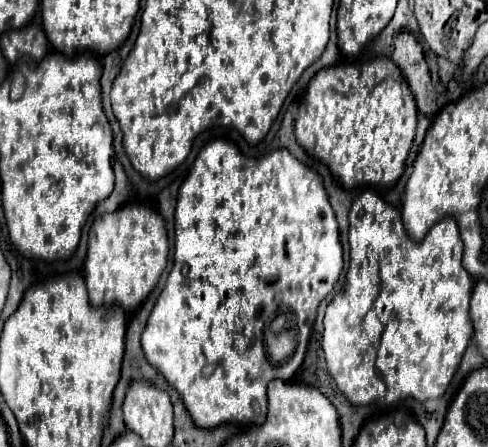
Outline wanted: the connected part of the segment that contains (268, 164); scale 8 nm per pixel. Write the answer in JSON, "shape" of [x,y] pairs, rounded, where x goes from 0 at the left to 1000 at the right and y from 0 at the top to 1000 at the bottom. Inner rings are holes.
{"shape":[[[434,313],[426,318],[402,349],[385,398],[377,403],[377,412],[369,416],[365,430],[365,461],[361,461],[361,555],[357,555],[357,595],[352,609],[344,617],[340,644],[332,649],[307,711],[299,725],[299,738],[291,747],[291,783],[299,792],[299,805],[365,872],[365,881],[373,886],[398,949],[414,953],[414,957],[439,957],[447,949],[459,944],[496,944],[496,949],[537,949],[545,935],[545,864],[549,855],[574,846],[582,855],[590,855],[607,828],[615,823],[619,805],[623,805],[623,787],[631,774],[631,756],[635,743],[643,734],[643,716],[648,716],[648,694],[656,685],[656,676],[668,667],[672,653],[680,653],[684,635],[693,631],[697,613],[701,613],[701,550],[697,550],[697,528],[693,528],[693,501],[689,501],[689,483],[684,470],[676,461],[668,421],[664,421],[664,403],[660,394],[643,380],[623,371],[611,353],[602,353],[590,336],[561,336],[557,345],[541,349],[516,380],[516,362],[508,362],[508,353],[500,353],[492,345],[492,336],[484,331],[480,318],[471,313]],[[570,694],[590,694],[607,707],[607,725],[611,725],[611,747],[607,747],[607,779],[602,792],[578,810],[578,819],[561,819],[549,801],[545,774],[541,774],[541,734],[545,725],[566,707]]]}

